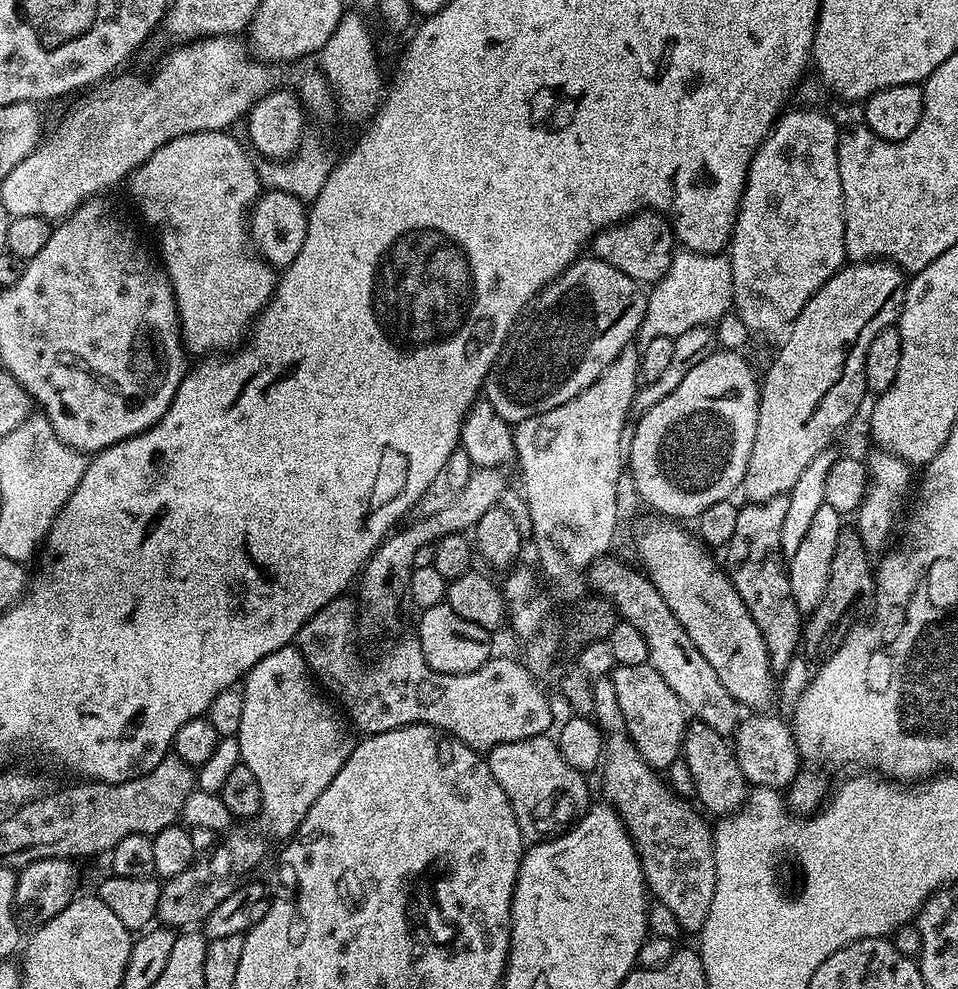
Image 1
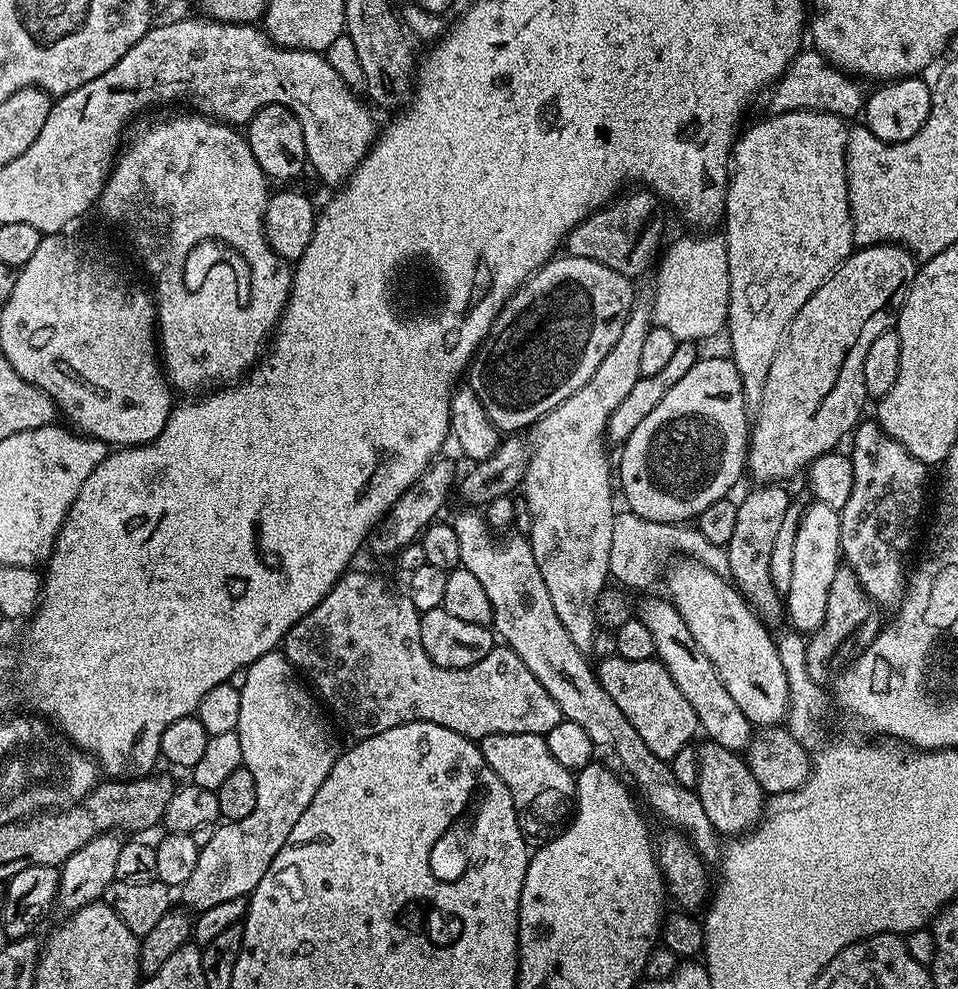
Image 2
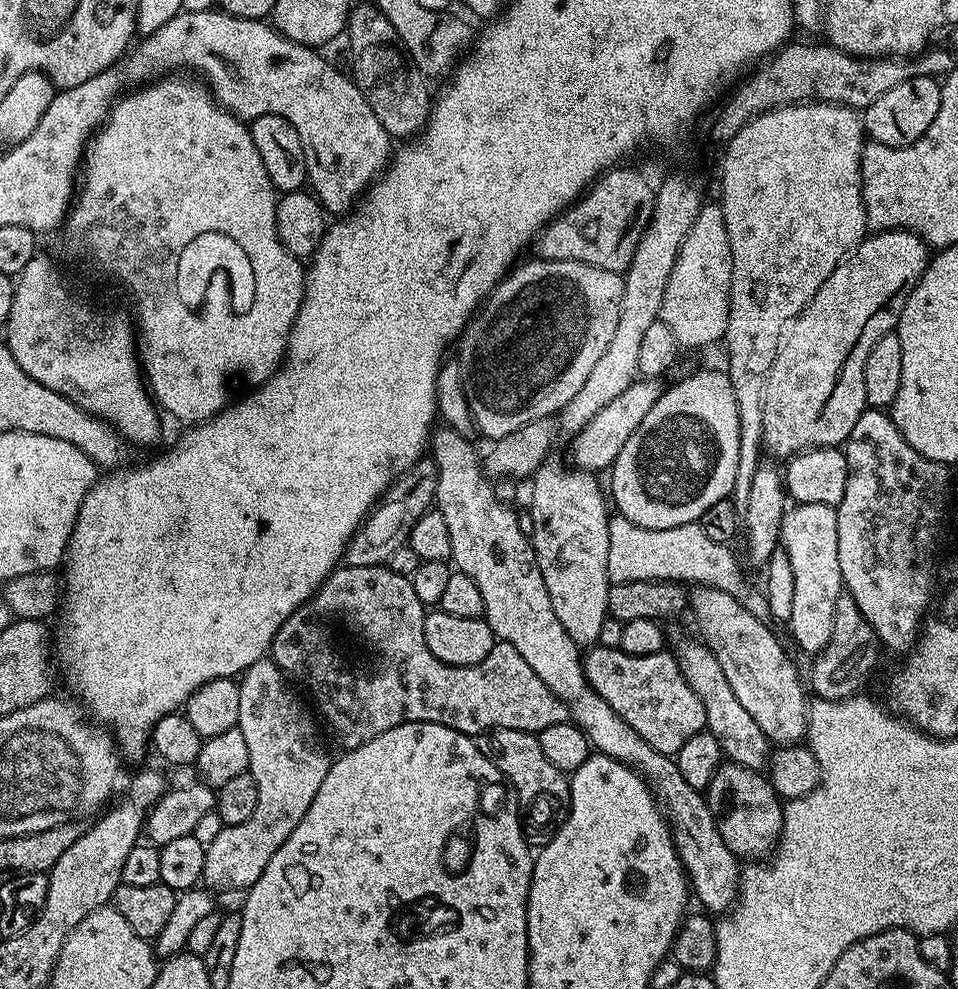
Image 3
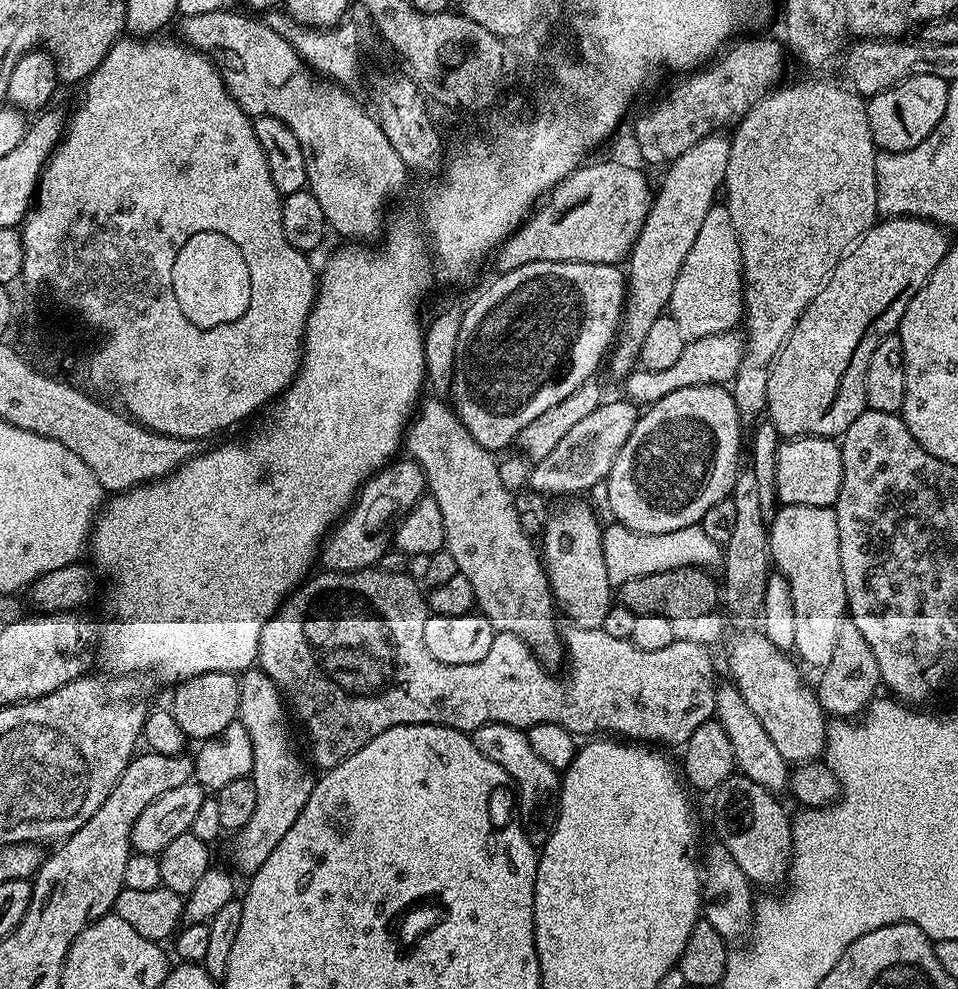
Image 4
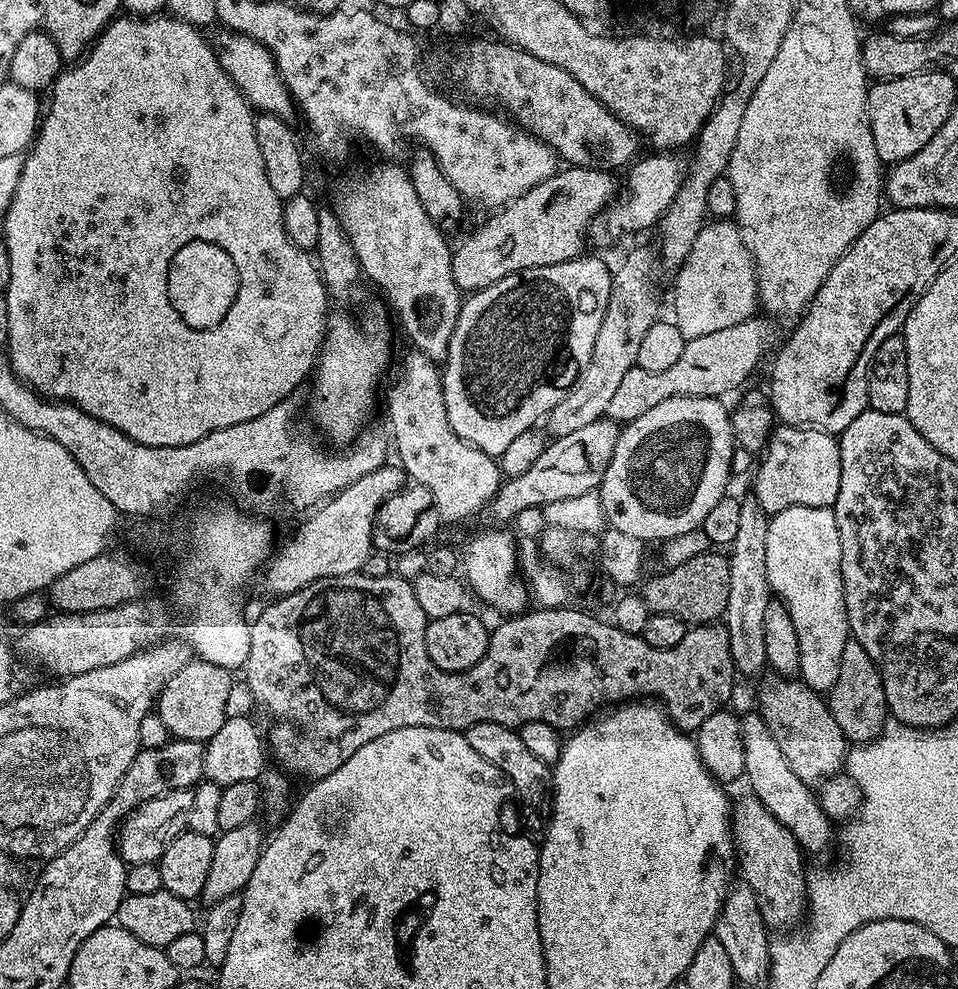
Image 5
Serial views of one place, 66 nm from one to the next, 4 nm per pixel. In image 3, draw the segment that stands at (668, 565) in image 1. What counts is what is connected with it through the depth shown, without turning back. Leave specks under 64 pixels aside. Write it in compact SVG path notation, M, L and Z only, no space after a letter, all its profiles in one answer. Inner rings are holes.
M705 586L697 587L695 590L697 592L693 591L690 596L690 612L696 615L696 620L700 623L699 635L703 643L707 644L708 649L718 658L722 674L726 674L726 682L730 682L734 695L738 697L738 703L750 713L750 718L754 718L754 722L758 722L758 726L762 726L762 734L766 734L773 745L787 746L803 741L808 730L810 703L809 697L804 697L806 684L805 681L804 684L800 681L800 672L796 669L795 662L788 660L779 638L771 632L772 628L754 618L753 614L722 590Z

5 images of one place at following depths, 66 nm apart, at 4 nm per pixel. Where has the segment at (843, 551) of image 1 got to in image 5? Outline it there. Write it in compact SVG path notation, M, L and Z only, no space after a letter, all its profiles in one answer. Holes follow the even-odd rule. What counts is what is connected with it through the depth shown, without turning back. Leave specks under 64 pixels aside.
M850 642L842 650L842 662L838 670L838 682L826 694L830 714L834 714L834 722L844 732L844 739L849 745L868 744L883 730L890 719L886 694L882 686L882 678L878 666L862 650L862 646Z

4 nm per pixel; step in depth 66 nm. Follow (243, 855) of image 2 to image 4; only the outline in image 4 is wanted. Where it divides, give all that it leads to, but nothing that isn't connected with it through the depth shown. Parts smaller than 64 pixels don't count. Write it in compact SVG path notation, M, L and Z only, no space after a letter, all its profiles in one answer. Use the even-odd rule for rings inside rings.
M259 668L248 669L239 681L238 716L250 733L250 742L254 744L254 766L250 779L254 782L254 790L258 790L258 806L254 806L250 822L246 822L246 826L242 826L231 837L231 867L237 873L240 871L251 874L259 870L262 862L270 858L270 854L274 854L274 846L282 842L286 830L290 830L298 814L302 814L312 793L314 776L308 773L309 765L302 764L299 756L292 750L286 722L288 712L277 685Z

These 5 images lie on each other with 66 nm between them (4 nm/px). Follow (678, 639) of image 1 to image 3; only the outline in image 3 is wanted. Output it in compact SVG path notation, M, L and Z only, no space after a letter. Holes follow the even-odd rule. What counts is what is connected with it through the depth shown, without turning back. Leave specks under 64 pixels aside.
M699 639L696 640L678 641L676 648L674 647L674 655L676 661L680 663L680 669L688 685L698 694L698 698L702 698L702 706L706 706L707 731L712 732L718 738L721 750L731 763L742 766L743 768L763 769L770 760L770 741L768 736L762 734L762 726L758 726L758 722L754 722L754 718L750 718L750 713L738 703L738 697L734 695L734 690L730 687L730 682L726 682L726 674L722 674L722 666L718 662L718 658L708 649L707 644L701 642Z

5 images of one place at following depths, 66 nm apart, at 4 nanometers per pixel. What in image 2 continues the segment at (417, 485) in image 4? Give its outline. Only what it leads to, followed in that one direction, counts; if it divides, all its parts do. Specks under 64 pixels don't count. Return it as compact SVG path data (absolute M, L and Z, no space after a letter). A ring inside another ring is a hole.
M437 458L428 465L426 471L412 483L408 489L401 494L398 502L394 502L392 507L384 513L383 520L378 525L378 530L373 531L370 537L370 548L380 556L391 557L393 554L413 543L423 533L429 524L437 519L436 516L444 508L444 503L448 500L448 495L452 492L452 483L458 480L456 468L448 460Z

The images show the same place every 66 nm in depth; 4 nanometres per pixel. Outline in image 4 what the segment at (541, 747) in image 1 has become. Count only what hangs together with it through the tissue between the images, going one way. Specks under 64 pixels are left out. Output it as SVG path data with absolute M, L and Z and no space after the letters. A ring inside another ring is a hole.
M487 724L478 726L470 735L474 746L478 746L478 750L486 754L490 762L502 766L502 770L510 774L515 791L520 791L518 819L526 835L536 842L548 840L556 825L556 818L560 815L561 777L556 769L546 766L546 762L542 762L542 758L534 754L527 731L523 728L511 728L505 724Z

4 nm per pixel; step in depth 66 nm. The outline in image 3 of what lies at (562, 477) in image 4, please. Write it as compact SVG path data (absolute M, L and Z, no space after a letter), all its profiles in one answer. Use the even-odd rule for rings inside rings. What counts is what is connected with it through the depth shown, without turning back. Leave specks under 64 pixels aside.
M637 378L633 384L626 386L626 390L622 390L622 394L618 394L618 398L614 398L614 402L602 406L602 410L590 420L587 426L571 437L572 456L577 460L575 463L583 471L593 474L600 474L605 468L611 468L622 446L630 442L630 434L634 434L634 430L642 426L642 418L646 418L646 414L654 410L658 398L666 391L664 383L665 381L660 378Z

